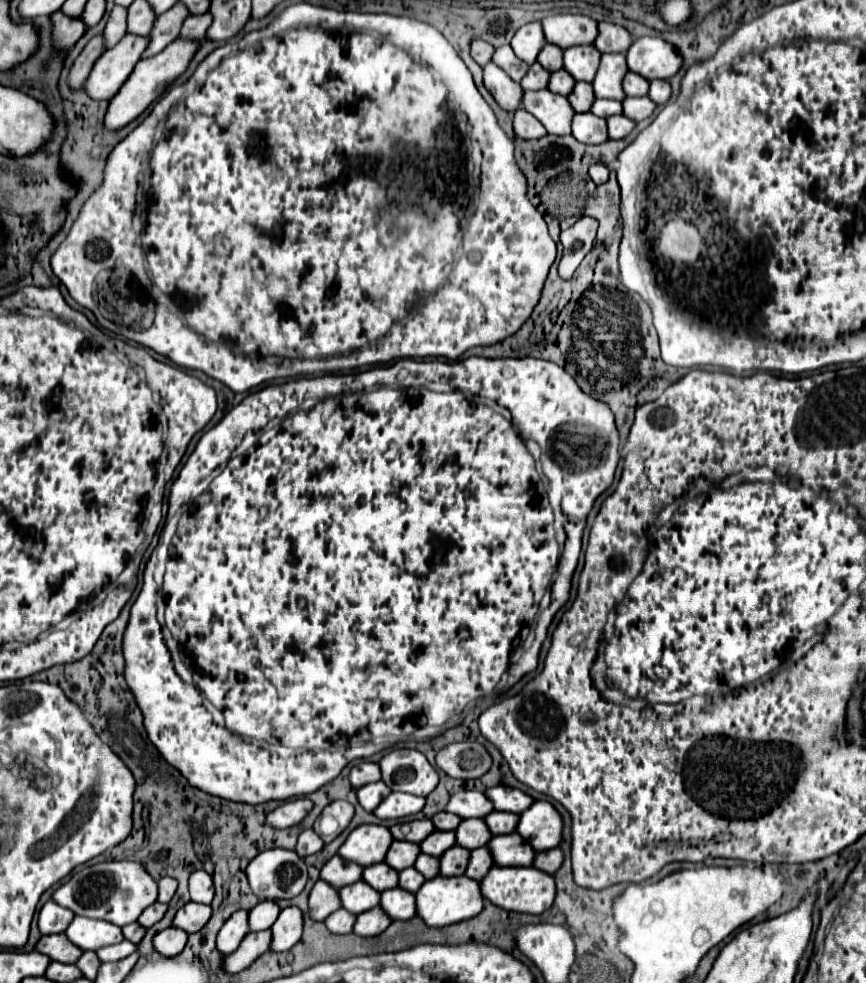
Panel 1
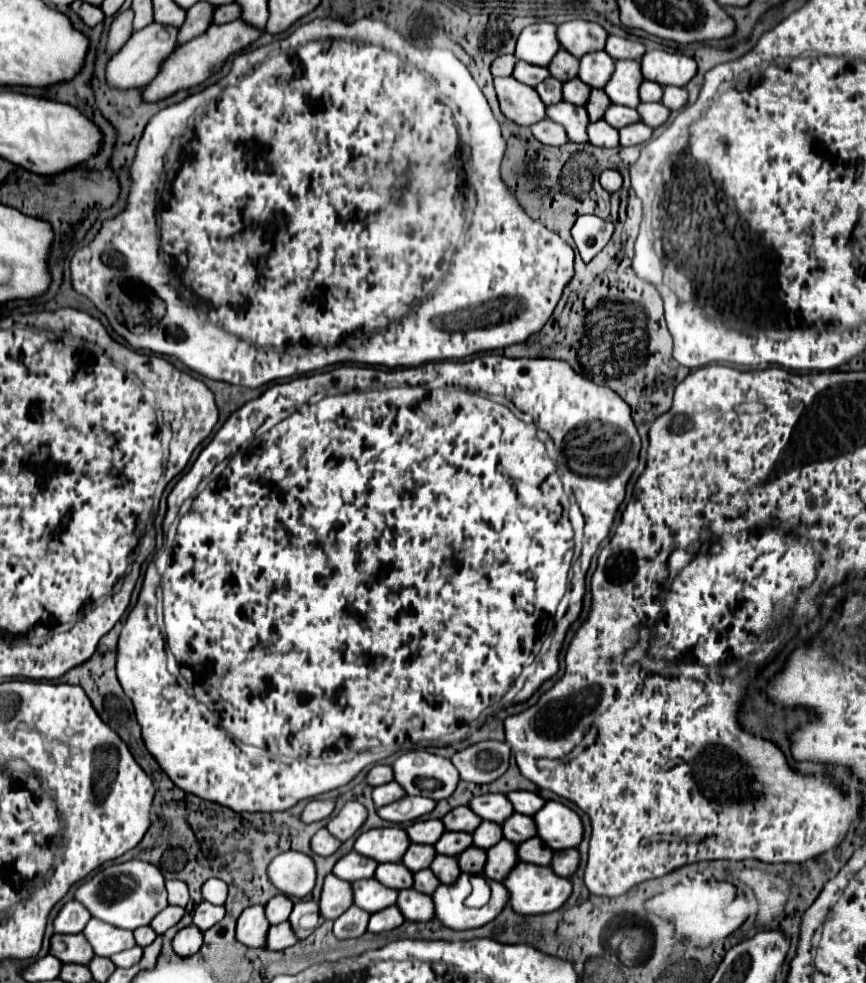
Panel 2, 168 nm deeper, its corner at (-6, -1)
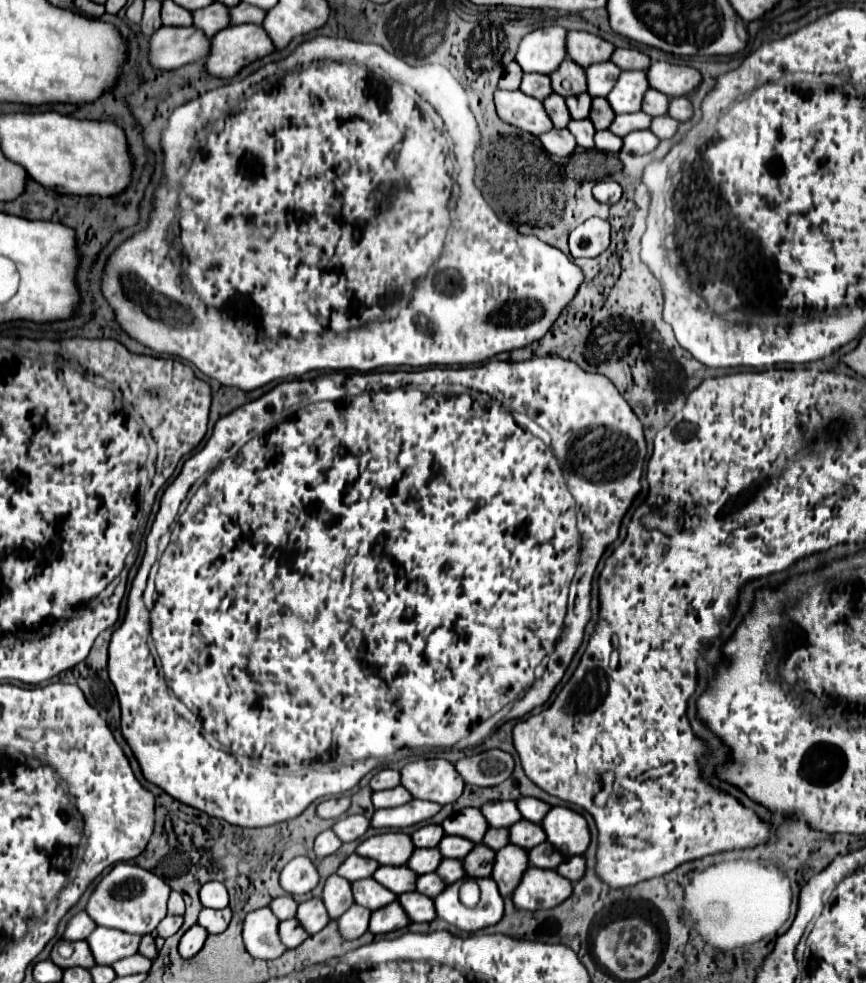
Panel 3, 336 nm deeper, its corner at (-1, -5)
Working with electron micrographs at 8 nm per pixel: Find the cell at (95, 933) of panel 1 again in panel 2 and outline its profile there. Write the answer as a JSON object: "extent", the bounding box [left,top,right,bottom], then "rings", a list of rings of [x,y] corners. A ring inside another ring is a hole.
{"extent":[83,918,135,956],"rings":[[[91,918],[89,924],[83,930],[85,938],[93,946],[93,952],[97,956],[113,956],[117,952],[123,952],[127,948],[135,946],[135,938],[131,930],[121,930],[117,926],[109,926],[107,922],[101,922],[97,918]]]}

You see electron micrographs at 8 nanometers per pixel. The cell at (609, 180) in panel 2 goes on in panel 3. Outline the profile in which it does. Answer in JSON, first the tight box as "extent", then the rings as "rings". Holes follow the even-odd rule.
{"extent":[594,180,622,204],"rings":[[[602,180],[594,186],[594,198],[598,202],[604,202],[604,204],[614,204],[618,202],[622,196],[622,188],[618,182],[614,180]]]}

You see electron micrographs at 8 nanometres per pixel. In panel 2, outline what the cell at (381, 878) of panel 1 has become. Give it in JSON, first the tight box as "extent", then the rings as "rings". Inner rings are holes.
{"extent":[375,862,413,890],"rings":[[[397,862],[397,864],[379,864],[377,870],[375,870],[375,878],[381,884],[385,884],[389,888],[397,888],[397,890],[413,886],[413,872],[401,862]]]}

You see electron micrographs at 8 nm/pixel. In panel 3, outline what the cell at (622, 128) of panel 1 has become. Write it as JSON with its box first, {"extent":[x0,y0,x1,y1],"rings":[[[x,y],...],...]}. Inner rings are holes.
{"extent":[622,130,660,154],"rings":[[[650,130],[630,132],[630,134],[624,136],[622,140],[624,140],[622,152],[628,152],[628,154],[648,154],[648,152],[652,152],[652,150],[658,146],[658,142],[660,142]]]}

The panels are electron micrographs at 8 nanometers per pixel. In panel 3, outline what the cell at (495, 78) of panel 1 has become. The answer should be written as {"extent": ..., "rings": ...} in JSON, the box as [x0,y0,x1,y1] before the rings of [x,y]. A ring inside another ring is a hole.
{"extent":[494,90,552,136],"rings":[[[496,90],[494,94],[496,112],[506,122],[534,136],[552,128],[552,122],[540,100],[526,96],[520,90]]]}

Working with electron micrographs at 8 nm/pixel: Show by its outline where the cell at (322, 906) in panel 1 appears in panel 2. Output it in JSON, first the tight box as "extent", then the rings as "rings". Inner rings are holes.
{"extent":[319,874,353,920],"rings":[[[329,874],[325,878],[321,900],[319,900],[323,918],[337,920],[337,916],[341,916],[351,904],[353,904],[353,888],[351,888],[351,884],[347,880],[337,878],[335,874]]]}

